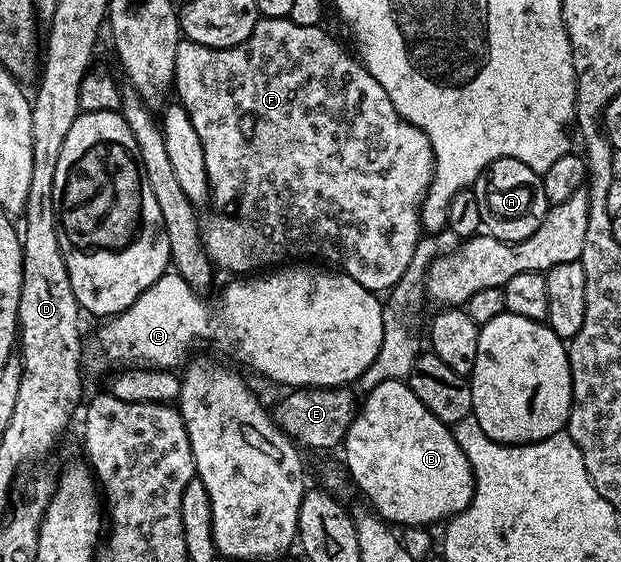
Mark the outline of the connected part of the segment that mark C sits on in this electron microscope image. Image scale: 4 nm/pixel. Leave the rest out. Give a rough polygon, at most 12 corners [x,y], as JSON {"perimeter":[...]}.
{"perimeter":[[284,264],[216,306],[166,272],[101,321],[83,373],[172,370],[209,342],[284,388],[359,383],[384,308]]}

